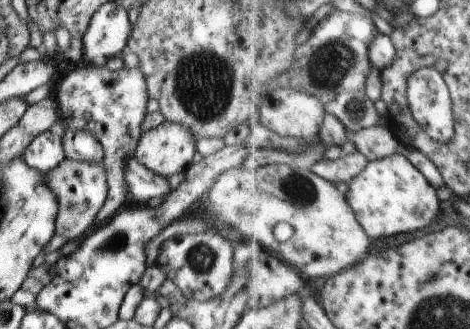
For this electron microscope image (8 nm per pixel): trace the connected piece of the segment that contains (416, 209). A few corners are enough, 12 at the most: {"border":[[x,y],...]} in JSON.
{"border":[[406,155],[371,161],[347,198],[372,239],[428,229],[442,202]]}

